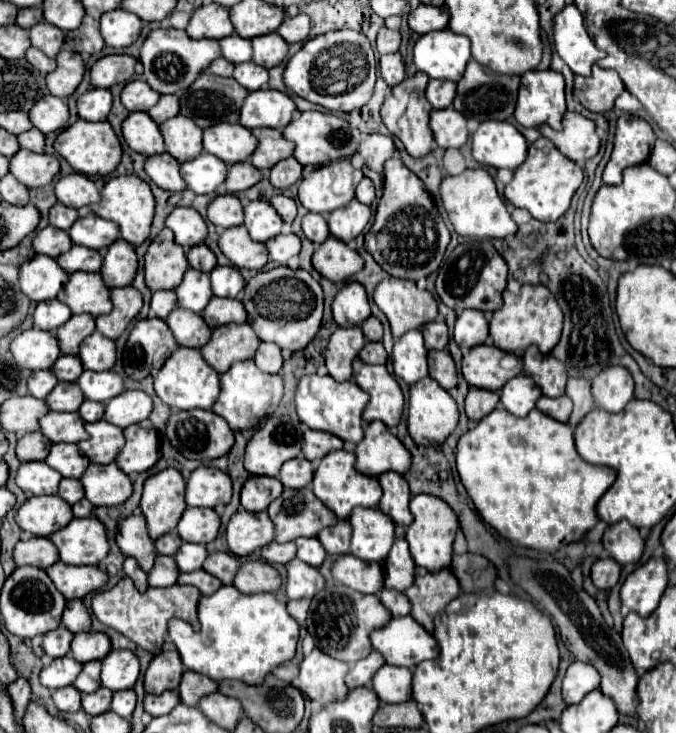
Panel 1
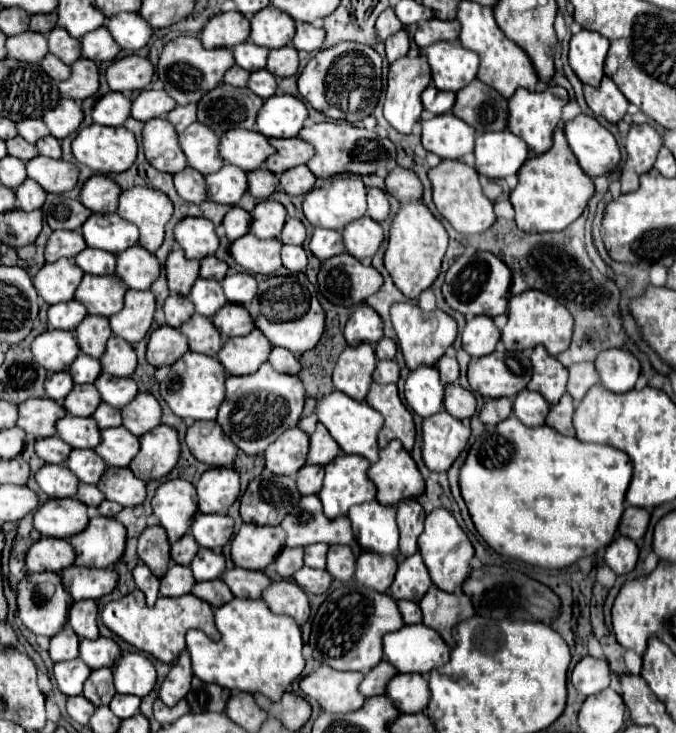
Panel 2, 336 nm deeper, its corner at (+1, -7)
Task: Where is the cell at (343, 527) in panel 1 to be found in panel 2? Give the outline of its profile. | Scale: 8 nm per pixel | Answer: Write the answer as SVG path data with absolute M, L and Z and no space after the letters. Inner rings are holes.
M331 545L327 553L327 571L339 581L349 581L355 571L355 555L351 547Z

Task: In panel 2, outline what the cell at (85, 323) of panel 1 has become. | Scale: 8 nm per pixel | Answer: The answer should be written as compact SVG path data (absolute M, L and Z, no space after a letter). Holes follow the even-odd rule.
M87 315L79 327L75 327L75 337L79 343L79 349L91 357L101 357L105 351L105 343L111 337L109 319L107 317L95 317Z

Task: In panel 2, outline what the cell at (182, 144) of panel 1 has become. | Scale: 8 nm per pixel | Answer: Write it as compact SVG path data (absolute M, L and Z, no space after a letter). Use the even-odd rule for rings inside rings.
M193 123L179 133L179 145L187 157L187 163L203 175L213 173L223 165L217 151L219 137L201 123Z

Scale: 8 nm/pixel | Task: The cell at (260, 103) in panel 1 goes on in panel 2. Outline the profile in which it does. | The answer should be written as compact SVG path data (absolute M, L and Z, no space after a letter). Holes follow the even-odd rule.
M293 95L269 97L259 115L257 129L265 137L295 137L307 119L307 107Z

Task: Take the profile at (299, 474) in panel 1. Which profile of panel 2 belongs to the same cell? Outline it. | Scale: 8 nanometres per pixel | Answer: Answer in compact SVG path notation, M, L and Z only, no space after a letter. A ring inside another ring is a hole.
M303 465L297 473L297 487L301 495L319 493L323 485L323 467L321 465Z

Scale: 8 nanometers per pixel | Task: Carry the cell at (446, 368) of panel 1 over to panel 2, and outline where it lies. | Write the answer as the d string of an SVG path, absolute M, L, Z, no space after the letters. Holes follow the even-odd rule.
M451 383L451 385L445 385L445 399L443 399L443 405L445 409L455 417L455 419L461 419L461 421L467 421L473 413L475 413L475 395L467 389L463 389L461 385L457 383Z

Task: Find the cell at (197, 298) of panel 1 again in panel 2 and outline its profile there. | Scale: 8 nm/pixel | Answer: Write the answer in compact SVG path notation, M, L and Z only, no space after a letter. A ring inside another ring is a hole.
M201 277L195 281L189 293L189 299L195 305L195 313L205 315L205 317L213 317L227 303L219 281L209 281Z

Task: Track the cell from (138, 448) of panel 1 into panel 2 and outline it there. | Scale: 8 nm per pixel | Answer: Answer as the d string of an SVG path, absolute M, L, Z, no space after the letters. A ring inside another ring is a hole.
M159 425L139 437L141 449L131 461L129 469L141 481L163 479L179 459L179 437L173 427Z

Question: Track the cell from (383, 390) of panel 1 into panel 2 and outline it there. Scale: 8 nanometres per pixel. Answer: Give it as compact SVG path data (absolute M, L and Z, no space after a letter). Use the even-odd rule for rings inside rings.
M373 383L365 401L385 417L383 429L379 431L379 447L385 447L391 439L399 439L403 447L411 451L415 443L415 425L411 413L399 399L397 385Z

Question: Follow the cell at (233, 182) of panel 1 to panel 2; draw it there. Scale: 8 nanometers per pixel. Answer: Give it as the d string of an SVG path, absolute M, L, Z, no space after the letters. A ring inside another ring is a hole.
M263 167L249 171L247 181L249 181L249 195L257 197L257 199L267 199L271 193L275 193L279 189L277 175L273 175L271 171L267 171Z

